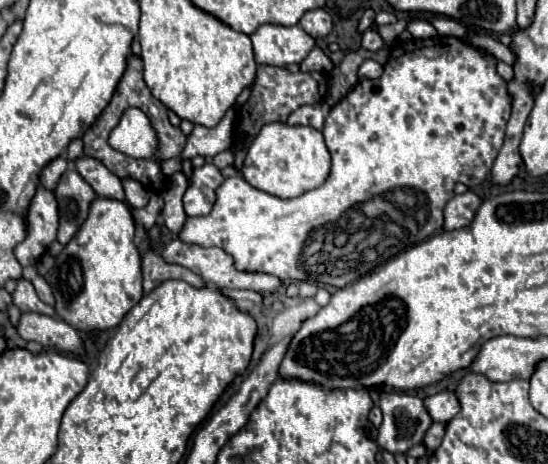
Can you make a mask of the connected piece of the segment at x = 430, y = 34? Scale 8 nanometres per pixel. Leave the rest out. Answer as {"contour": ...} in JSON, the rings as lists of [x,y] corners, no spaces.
{"contour":[[[426,20],[411,21],[406,28],[414,39],[429,39],[438,36],[435,28]]]}

